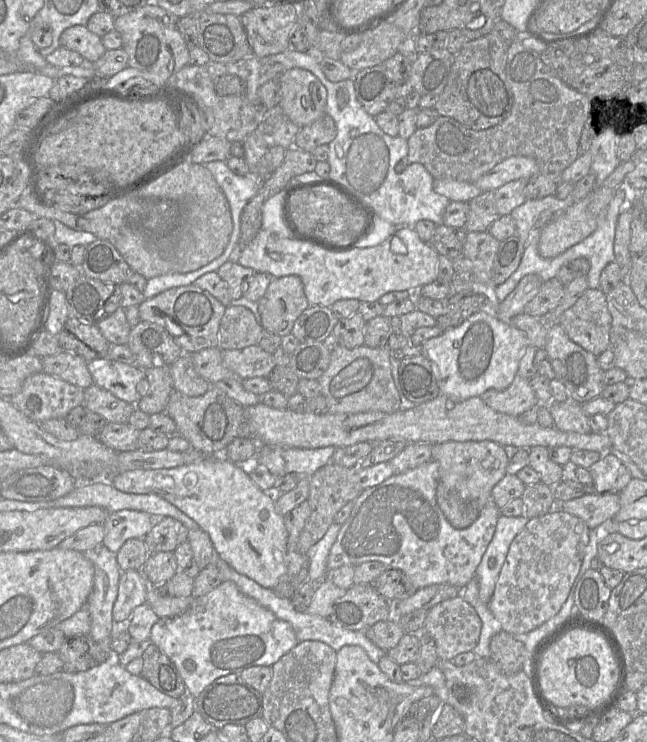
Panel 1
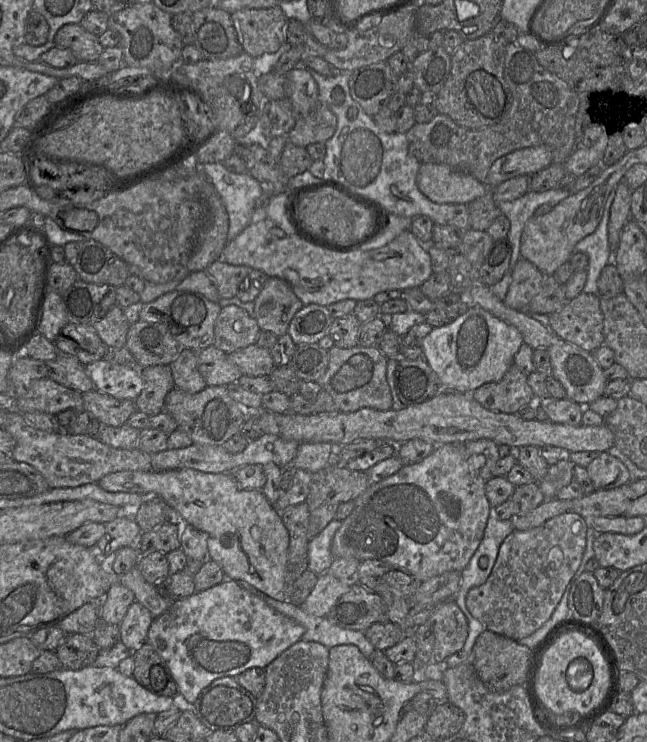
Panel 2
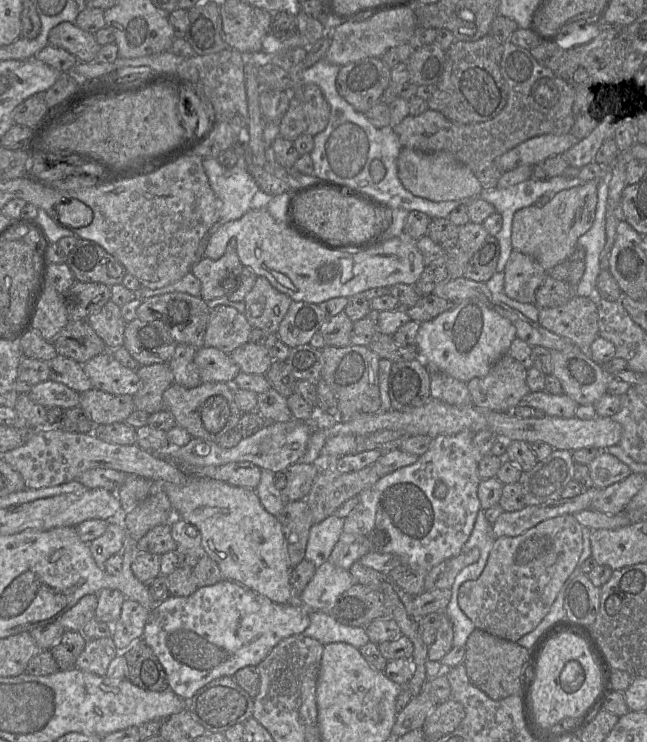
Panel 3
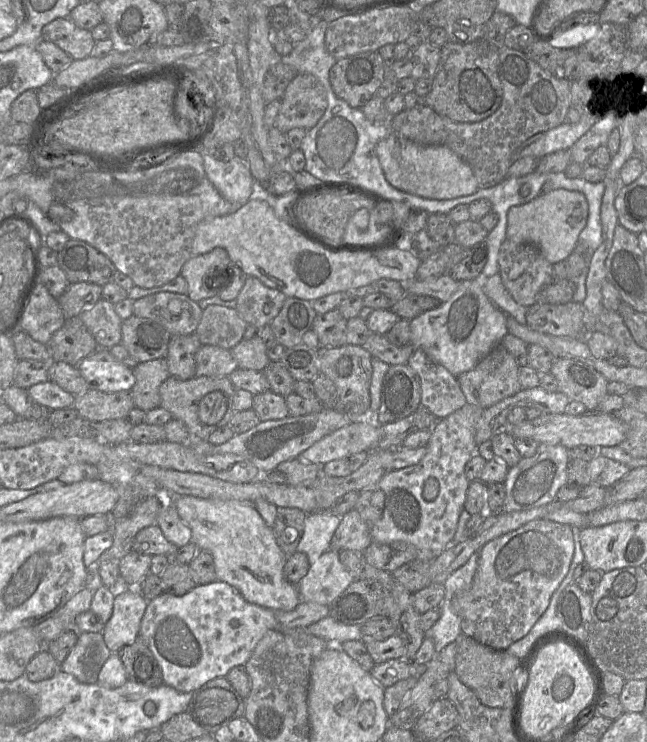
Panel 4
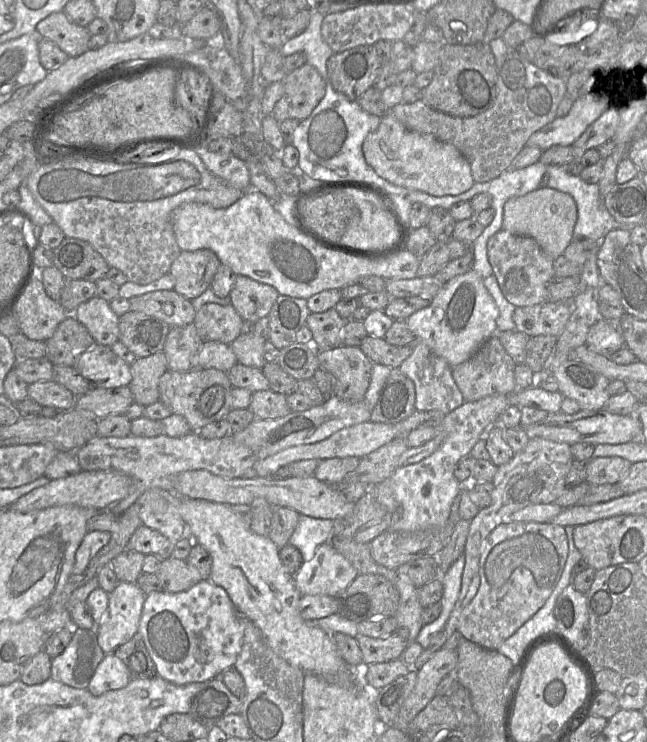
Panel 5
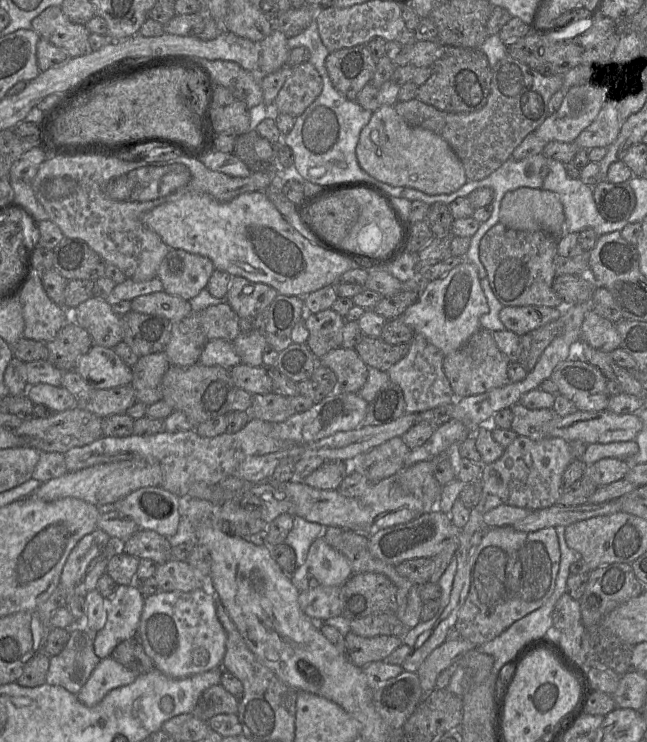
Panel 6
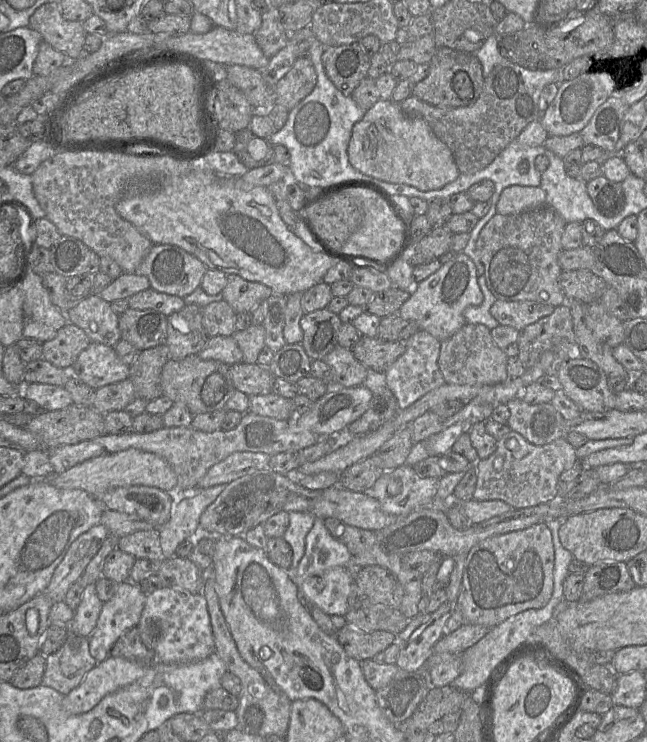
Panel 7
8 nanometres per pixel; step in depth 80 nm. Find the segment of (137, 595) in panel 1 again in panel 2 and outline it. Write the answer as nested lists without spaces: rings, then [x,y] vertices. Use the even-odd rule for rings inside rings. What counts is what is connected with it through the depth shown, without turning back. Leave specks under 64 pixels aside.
[[[121,583],[113,584],[98,603],[99,620],[119,625],[128,608],[135,602],[134,593]]]

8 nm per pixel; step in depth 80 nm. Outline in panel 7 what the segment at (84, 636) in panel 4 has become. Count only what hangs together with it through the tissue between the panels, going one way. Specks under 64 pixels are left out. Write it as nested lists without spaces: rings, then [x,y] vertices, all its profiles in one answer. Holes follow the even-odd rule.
[[[68,630],[62,647],[56,653],[46,656],[41,685],[66,695],[80,685],[97,663],[89,652],[89,638]]]

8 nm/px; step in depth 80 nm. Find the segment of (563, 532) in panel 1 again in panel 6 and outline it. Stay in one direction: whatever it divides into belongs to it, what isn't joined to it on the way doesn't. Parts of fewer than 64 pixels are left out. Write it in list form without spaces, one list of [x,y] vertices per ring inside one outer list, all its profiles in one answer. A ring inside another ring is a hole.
[[[512,526],[492,527],[469,559],[469,592],[460,608],[456,628],[460,637],[475,645],[491,641],[515,621],[540,608],[554,592],[561,552],[555,527],[523,532]]]

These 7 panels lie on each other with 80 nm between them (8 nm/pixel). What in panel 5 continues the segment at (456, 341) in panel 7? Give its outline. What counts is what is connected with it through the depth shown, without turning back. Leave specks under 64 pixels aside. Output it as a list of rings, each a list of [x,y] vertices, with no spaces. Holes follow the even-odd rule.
[[[497,336],[489,338],[467,361],[451,368],[452,376],[465,402],[492,395],[510,395],[517,391],[514,370],[517,364],[507,353]]]

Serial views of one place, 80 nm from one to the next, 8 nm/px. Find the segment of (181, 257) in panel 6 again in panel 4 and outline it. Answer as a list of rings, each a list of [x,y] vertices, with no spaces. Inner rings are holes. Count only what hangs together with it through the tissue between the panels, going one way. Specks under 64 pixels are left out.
[[[215,248],[211,252],[191,256],[183,265],[181,276],[187,282],[187,295],[199,303],[217,296],[220,291],[213,289],[213,271],[225,270],[233,265],[227,251]]]

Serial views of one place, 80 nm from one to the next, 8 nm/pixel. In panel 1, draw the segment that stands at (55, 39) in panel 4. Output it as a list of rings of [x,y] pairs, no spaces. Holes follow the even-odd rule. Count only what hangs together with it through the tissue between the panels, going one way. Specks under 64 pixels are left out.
[[[86,25],[65,29],[59,38],[61,47],[79,53],[86,63],[96,62],[106,51],[101,37],[92,33]]]

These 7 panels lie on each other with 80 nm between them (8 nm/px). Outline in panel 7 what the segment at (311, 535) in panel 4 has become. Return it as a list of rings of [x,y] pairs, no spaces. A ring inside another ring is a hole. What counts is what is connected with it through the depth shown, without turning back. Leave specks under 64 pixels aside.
[[[289,512],[289,526],[283,539],[291,546],[292,563],[287,571],[294,579],[294,570],[299,565],[305,552],[305,539],[313,527],[315,517],[310,512]]]

